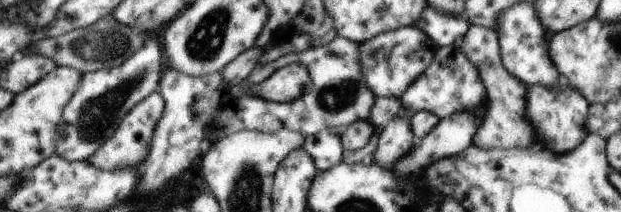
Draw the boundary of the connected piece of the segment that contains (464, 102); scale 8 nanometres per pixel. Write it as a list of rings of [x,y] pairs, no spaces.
[[[456,42],[450,46],[439,47],[432,64],[422,76],[399,98],[408,111],[431,112],[439,119],[448,118],[456,112],[474,112],[486,106],[487,89],[483,84],[475,64],[464,54],[462,44]]]

